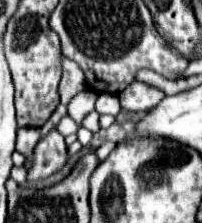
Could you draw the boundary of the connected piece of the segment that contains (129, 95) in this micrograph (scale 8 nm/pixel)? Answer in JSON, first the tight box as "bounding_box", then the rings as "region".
{"bounding_box":[119,81,165,111],"region":[[[133,81],[129,87],[125,87],[119,93],[119,101],[123,109],[129,111],[149,111],[153,109],[161,99],[165,97],[165,93],[153,85],[147,85],[143,81]]]}

